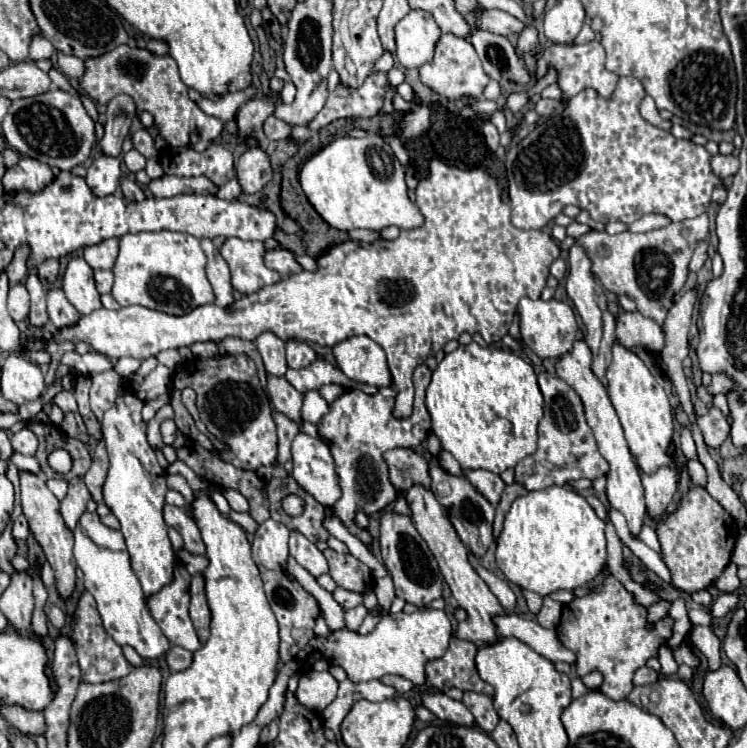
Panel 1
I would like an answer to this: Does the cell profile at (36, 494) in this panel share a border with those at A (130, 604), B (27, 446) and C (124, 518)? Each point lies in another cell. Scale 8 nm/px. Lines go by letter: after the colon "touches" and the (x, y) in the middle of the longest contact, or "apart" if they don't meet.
A: touches (72, 549)
B: apart
C: apart

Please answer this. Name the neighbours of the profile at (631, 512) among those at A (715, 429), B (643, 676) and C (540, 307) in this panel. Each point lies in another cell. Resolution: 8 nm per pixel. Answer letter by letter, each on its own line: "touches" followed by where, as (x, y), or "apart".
A: apart
B: apart
C: touches (565, 352)

